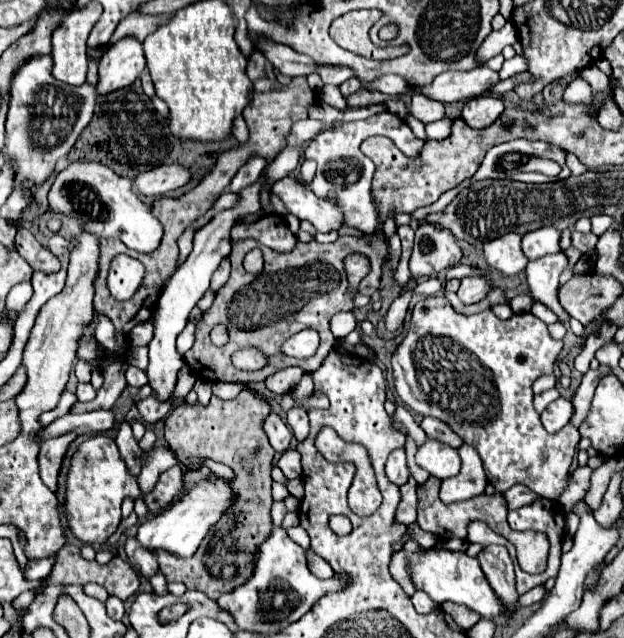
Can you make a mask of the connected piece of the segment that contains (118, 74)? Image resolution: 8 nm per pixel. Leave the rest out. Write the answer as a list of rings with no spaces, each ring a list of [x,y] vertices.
[[[124,36],[122,40],[104,48],[98,58],[98,94],[108,94],[112,90],[130,86],[146,68],[142,42],[134,36]]]

